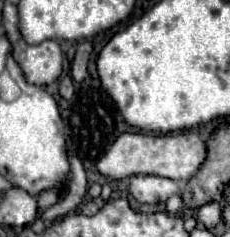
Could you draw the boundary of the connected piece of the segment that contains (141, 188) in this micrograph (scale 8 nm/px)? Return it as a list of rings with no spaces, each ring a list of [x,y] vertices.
[[[138,175],[138,177],[130,177],[128,183],[130,183],[128,191],[132,193],[132,197],[138,199],[140,203],[148,203],[148,205],[166,201],[168,197],[180,193],[180,183],[178,181],[162,179],[162,177]]]

